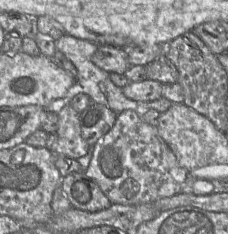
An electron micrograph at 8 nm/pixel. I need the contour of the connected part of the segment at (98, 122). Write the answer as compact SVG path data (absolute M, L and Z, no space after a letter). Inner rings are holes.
M90 100L87 107L79 113L82 137L90 147L94 146L113 127L116 117L117 114L108 107Z

